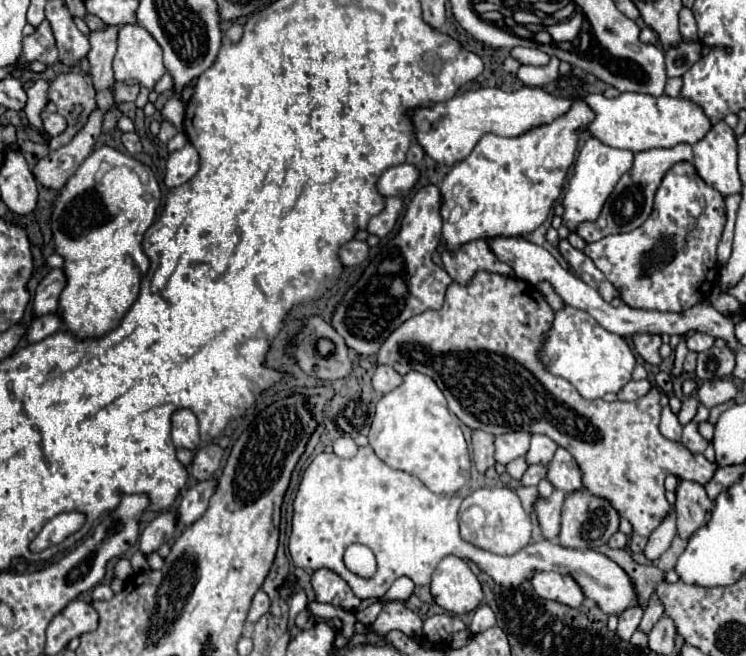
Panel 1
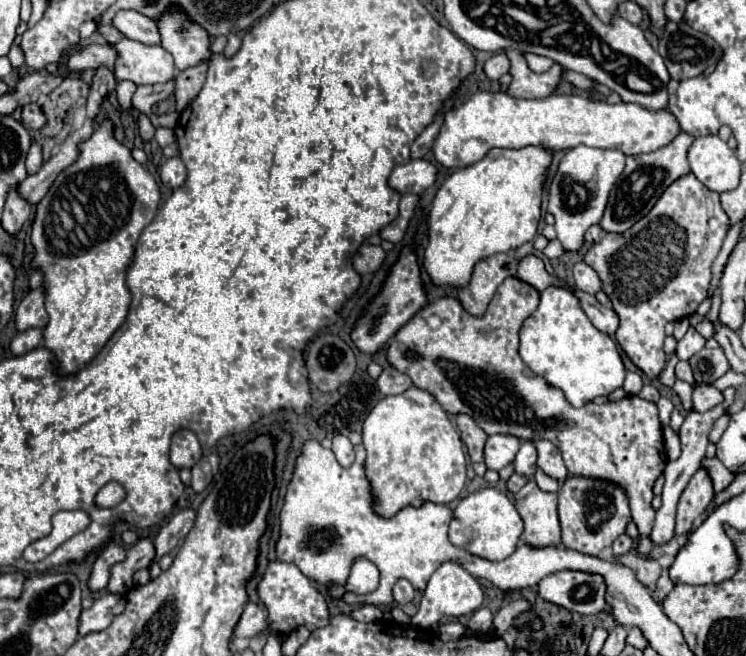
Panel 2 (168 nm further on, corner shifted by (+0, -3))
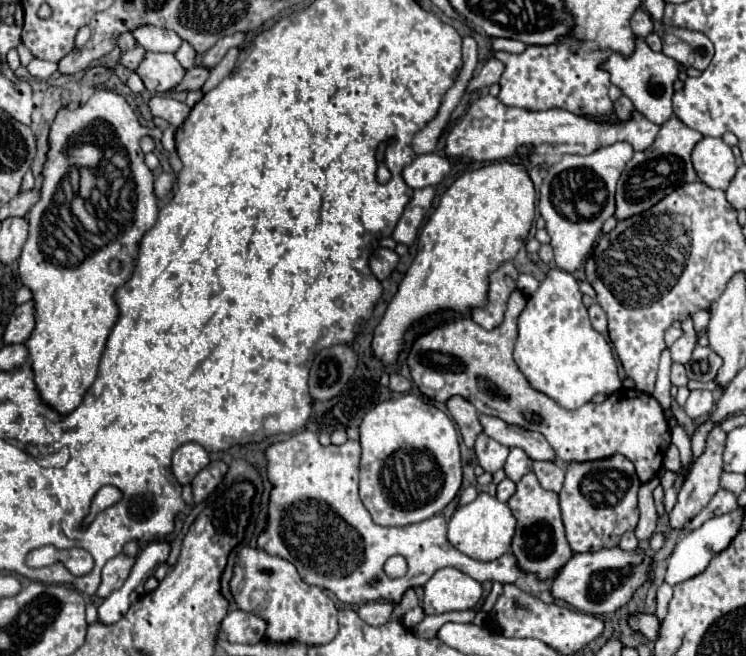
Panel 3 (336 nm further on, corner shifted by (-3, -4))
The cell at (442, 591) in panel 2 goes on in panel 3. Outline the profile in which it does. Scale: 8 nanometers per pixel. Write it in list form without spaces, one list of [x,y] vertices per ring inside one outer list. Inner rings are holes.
[[[440,568],[424,586],[424,614],[472,610],[482,598],[482,586],[458,568]]]

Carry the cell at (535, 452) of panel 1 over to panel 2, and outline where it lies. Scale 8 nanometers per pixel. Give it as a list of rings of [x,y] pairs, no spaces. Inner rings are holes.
[[[523,441],[515,459],[513,459],[513,467],[515,473],[523,475],[523,477],[533,477],[535,469],[537,469],[537,449],[533,447],[531,441]]]

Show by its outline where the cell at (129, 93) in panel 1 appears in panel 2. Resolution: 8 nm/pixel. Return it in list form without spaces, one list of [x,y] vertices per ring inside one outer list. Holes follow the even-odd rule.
[[[167,81],[167,83],[159,83],[159,85],[143,85],[137,87],[135,95],[133,95],[133,107],[141,113],[151,113],[151,105],[157,101],[167,99],[169,95],[175,93],[175,81]]]

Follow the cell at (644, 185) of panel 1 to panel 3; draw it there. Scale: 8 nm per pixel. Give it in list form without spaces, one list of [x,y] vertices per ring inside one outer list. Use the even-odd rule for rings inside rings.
[[[670,118],[668,122],[662,124],[656,142],[642,152],[634,152],[632,160],[626,164],[618,188],[616,188],[616,220],[626,220],[636,214],[642,214],[650,210],[654,204],[658,204],[666,194],[676,190],[678,186],[686,182],[696,180],[696,172],[690,162],[690,152],[696,146],[696,142],[702,138],[700,132],[688,128],[686,124],[678,122],[678,118]]]

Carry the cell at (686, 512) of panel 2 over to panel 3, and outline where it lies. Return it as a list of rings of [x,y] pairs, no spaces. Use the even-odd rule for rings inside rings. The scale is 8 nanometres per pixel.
[[[716,426],[706,442],[706,452],[692,464],[692,470],[678,494],[678,502],[670,512],[670,526],[674,530],[684,528],[720,490],[724,442],[726,432]]]

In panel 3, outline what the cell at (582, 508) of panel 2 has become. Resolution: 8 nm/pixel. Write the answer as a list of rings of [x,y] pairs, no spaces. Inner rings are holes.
[[[616,454],[614,458],[606,458],[602,462],[574,462],[566,470],[564,488],[560,492],[560,508],[562,508],[562,520],[566,528],[566,538],[570,542],[572,552],[598,552],[604,548],[618,546],[624,532],[634,530],[638,524],[638,476],[634,472],[634,466],[628,458],[622,458]]]

